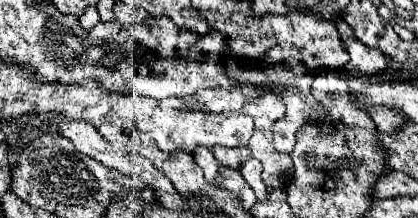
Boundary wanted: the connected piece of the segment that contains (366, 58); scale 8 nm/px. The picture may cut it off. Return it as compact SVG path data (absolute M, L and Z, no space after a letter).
M342 18L338 19L336 25L349 55L349 62L344 66L344 71L351 71L355 75L365 75L365 73L383 71L387 67L387 57L383 51L369 49L361 43Z

